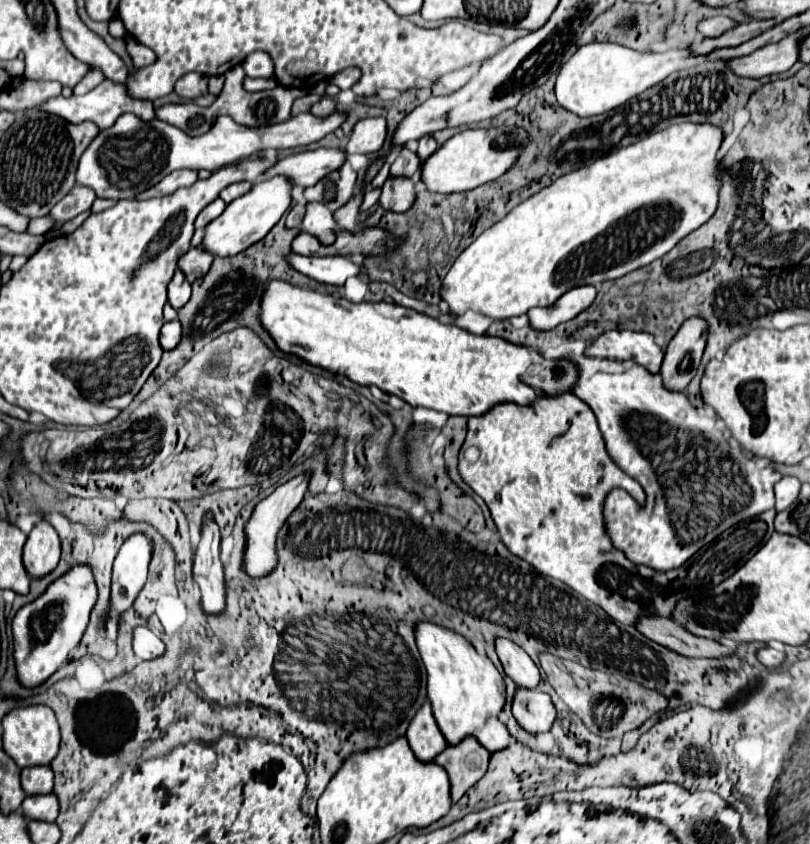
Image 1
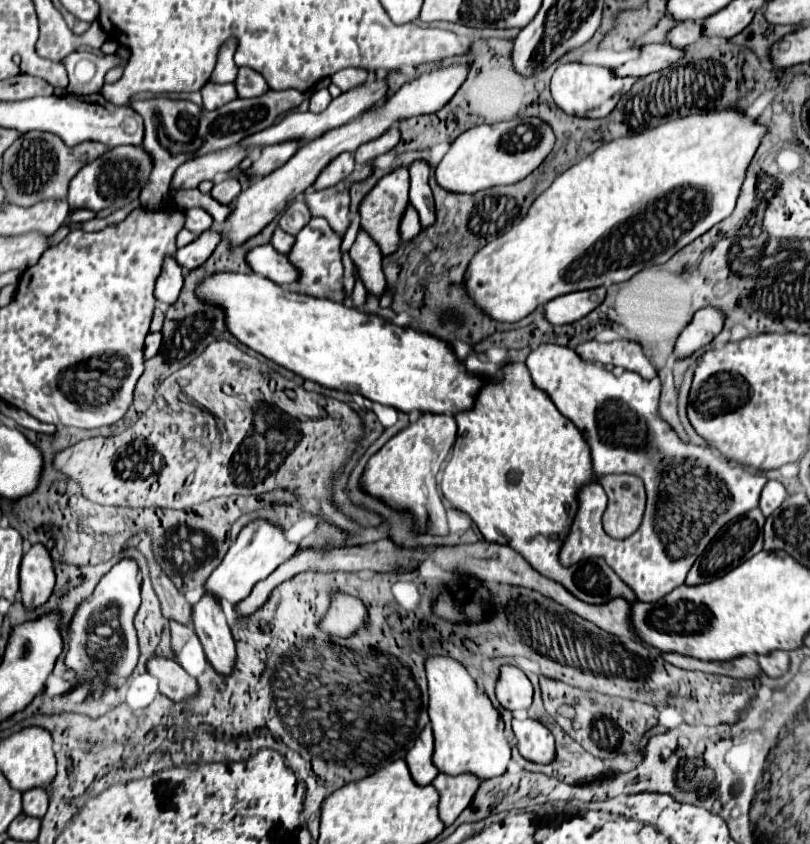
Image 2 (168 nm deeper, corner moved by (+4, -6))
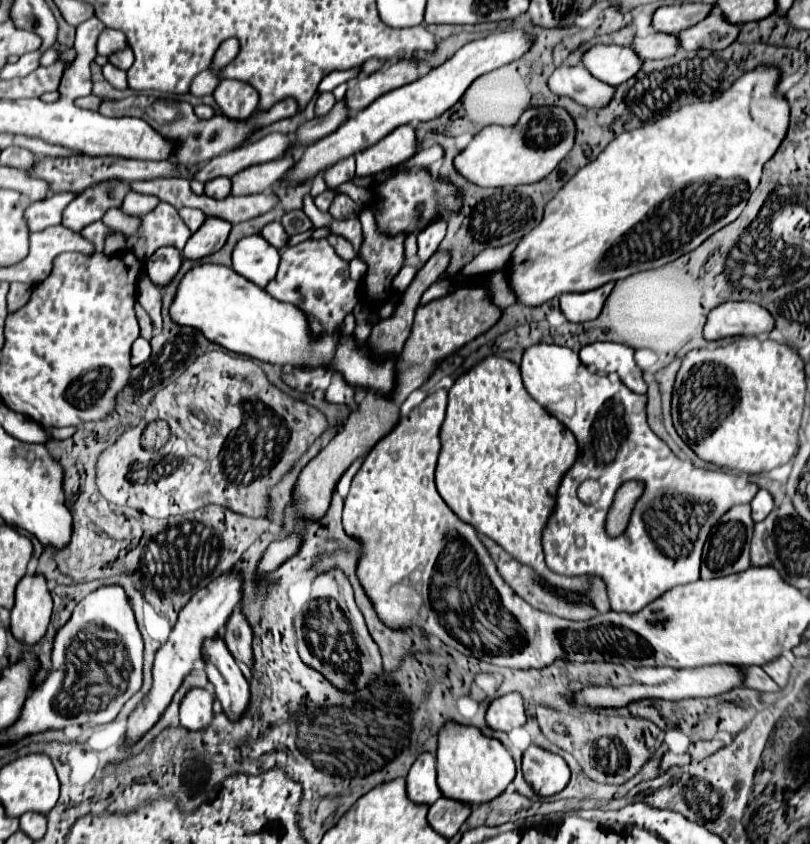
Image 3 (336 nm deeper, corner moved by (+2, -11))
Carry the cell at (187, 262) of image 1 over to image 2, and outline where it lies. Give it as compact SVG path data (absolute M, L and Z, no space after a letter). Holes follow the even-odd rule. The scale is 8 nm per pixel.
M206 229L204 233L200 233L192 243L188 243L186 247L176 251L176 261L180 263L180 267L184 271L196 269L198 265L202 265L202 261L206 261L206 257L210 257L210 253L216 249L216 245L220 243L222 233L216 229Z

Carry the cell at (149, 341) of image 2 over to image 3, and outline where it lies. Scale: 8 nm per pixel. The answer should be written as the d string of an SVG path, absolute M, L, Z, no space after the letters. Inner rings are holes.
M138 338L134 342L134 346L132 346L132 366L138 366L138 364L146 362L148 356L150 356L150 352L152 352L150 342L144 340L144 338Z

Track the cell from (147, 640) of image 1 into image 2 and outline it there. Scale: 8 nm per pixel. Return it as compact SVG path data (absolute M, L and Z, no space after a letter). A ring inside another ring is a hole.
M152 657L148 661L148 671L158 677L160 693L174 703L182 703L198 695L196 679L190 677L174 659Z

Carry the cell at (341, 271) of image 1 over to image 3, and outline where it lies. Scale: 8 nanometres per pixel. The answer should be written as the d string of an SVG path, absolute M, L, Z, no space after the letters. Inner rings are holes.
M248 236L236 244L236 250L232 252L232 262L232 268L238 274L258 284L260 288L266 288L268 282L276 278L280 252L264 242L264 238Z

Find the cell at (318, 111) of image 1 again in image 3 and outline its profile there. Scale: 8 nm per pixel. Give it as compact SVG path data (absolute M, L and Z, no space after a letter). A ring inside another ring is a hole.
M324 92L324 94L320 94L318 100L316 100L316 116L324 116L324 114L328 114L328 112L332 110L334 104L336 104L336 100L334 100L334 94L332 94L332 92Z

